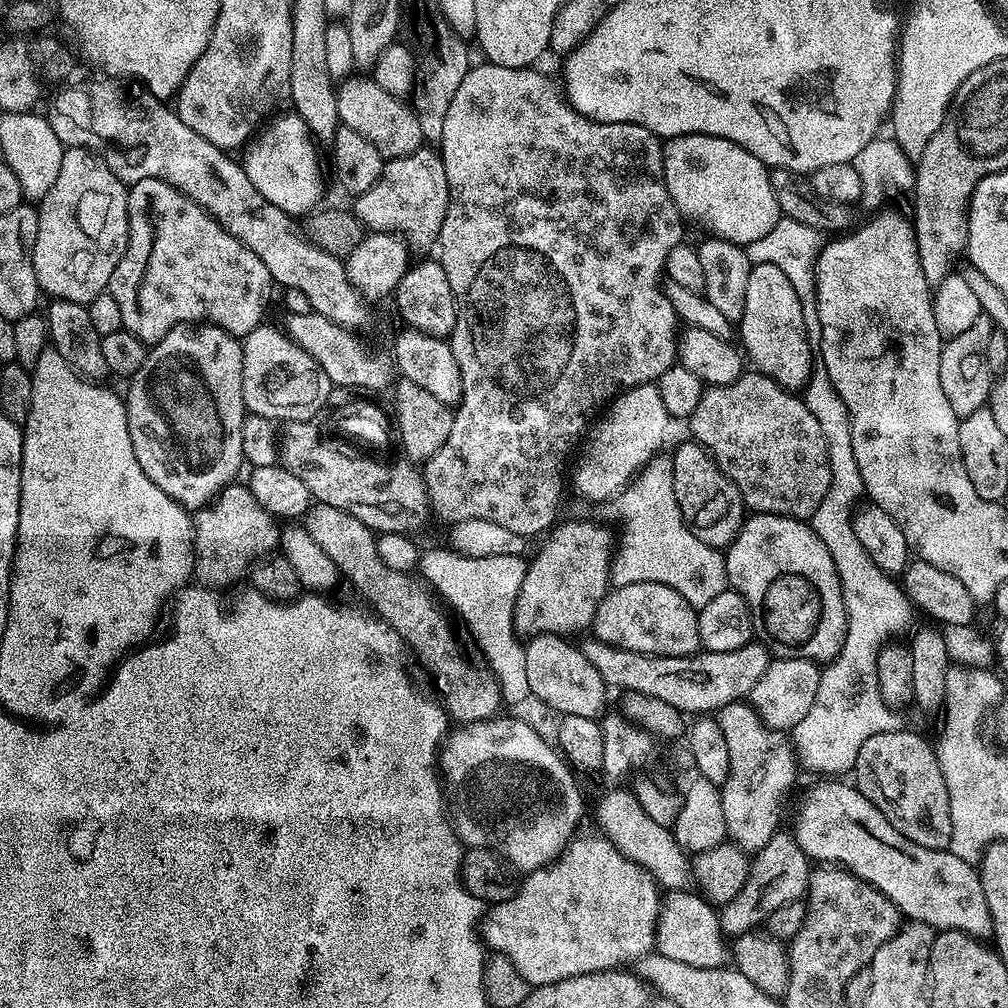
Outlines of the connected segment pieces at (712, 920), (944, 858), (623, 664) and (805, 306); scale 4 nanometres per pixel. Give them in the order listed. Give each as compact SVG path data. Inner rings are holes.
M669 891L663 897L656 919L655 951L666 958L674 958L674 962L686 962L686 966L721 967L726 960L726 937L720 929L717 909L695 891Z
M820 778L817 784L800 800L800 809L796 812L794 835L798 846L812 862L829 862L834 866L843 866L873 884L886 894L896 908L909 921L917 920L937 930L965 932L977 940L987 941L992 936L992 915L990 906L986 906L986 894L982 890L980 873L973 865L962 862L953 852L930 850L910 842L900 831L885 818L882 810L874 806L851 783L843 784L840 778Z
M595 638L583 645L586 658L604 675L609 689L642 692L676 707L683 714L716 714L720 709L751 697L758 678L766 674L770 653L763 644L753 642L738 650L693 652L690 656L647 656L622 650Z
M782 218L765 236L750 242L746 246L748 260L754 264L778 266L786 278L790 278L790 286L794 286L794 294L798 294L798 302L802 302L802 318L806 326L809 341L819 342L822 338L822 326L818 322L818 306L816 305L816 260L820 257L822 234L810 226L802 226L802 222L794 222Z

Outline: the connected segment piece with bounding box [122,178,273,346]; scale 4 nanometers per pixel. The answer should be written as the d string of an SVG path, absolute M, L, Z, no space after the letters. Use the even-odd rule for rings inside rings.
M146 178L128 188L128 194L134 194L134 196L142 196L146 192L154 200L158 244L156 244L150 268L146 268L148 274L140 290L138 308L130 308L122 304L123 329L136 335L145 346L151 346L158 343L171 328L179 324L197 322L213 324L237 338L249 336L253 330L261 327L263 320L260 319L263 318L264 311L270 308L268 300L273 283L270 270L266 270L262 258L258 258L254 250L242 246L242 242L238 242L238 238L231 236L205 208L198 206L174 186L158 178Z

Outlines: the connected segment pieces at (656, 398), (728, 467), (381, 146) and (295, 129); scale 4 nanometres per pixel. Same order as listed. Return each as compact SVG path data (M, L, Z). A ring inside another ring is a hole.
M655 383L624 389L607 405L603 415L591 425L583 441L584 457L576 472L576 484L588 500L608 500L615 492L616 495L623 493L636 473L663 449L660 447L664 444L664 435L670 423L668 411L666 406L662 406L662 396Z
M755 370L745 371L734 382L705 387L690 417L691 439L712 455L712 461L738 486L749 513L789 516L811 521L814 510L822 506L826 490L830 490L830 458L828 443L818 426L818 418L806 410L803 399L795 391L782 388L769 376Z
M356 74L343 81L336 89L336 105L340 124L358 130L358 134L362 134L362 138L366 138L385 161L414 154L425 143L417 109L412 109L401 97L386 94L386 90L367 75Z
M279 116L272 118L277 120L269 119L258 134L249 139L243 149L244 156L242 155L244 173L246 178L250 178L250 182L254 182L258 194L262 194L266 202L274 202L274 206L278 206L278 210L282 210L287 216L300 218L321 203L320 195L324 192L320 156L316 153L318 144L300 116Z

